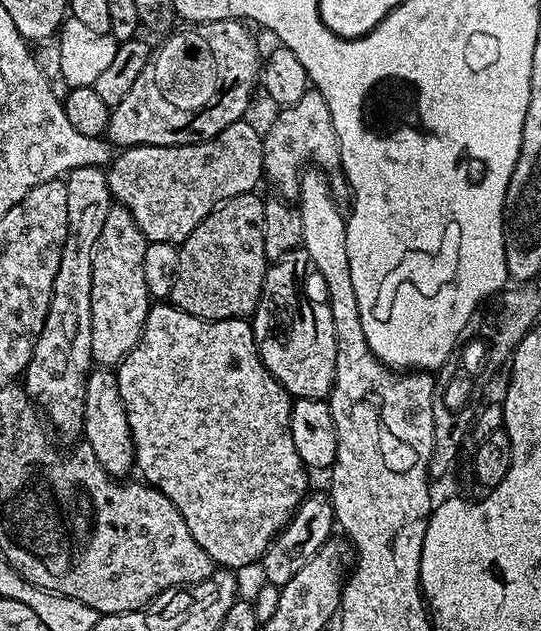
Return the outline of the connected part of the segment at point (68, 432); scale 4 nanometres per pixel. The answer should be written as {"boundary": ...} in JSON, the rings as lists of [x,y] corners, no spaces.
{"boundary":[[[85,165],[73,169],[65,178],[68,187],[68,239],[64,239],[64,251],[60,251],[60,267],[56,270],[56,283],[52,283],[52,299],[48,303],[44,331],[40,331],[40,339],[36,339],[34,354],[24,374],[26,392],[44,414],[45,420],[66,437],[82,433],[86,380],[95,364],[92,355],[92,255],[96,255],[96,243],[100,240],[100,231],[112,204],[106,174],[105,168]]]}

